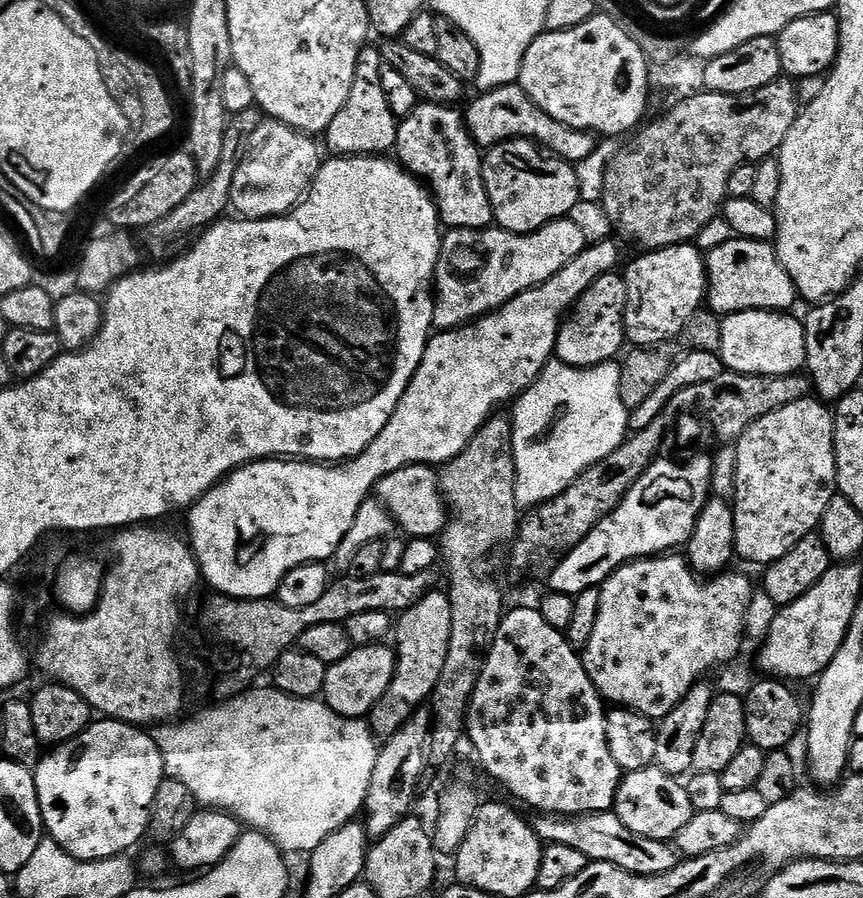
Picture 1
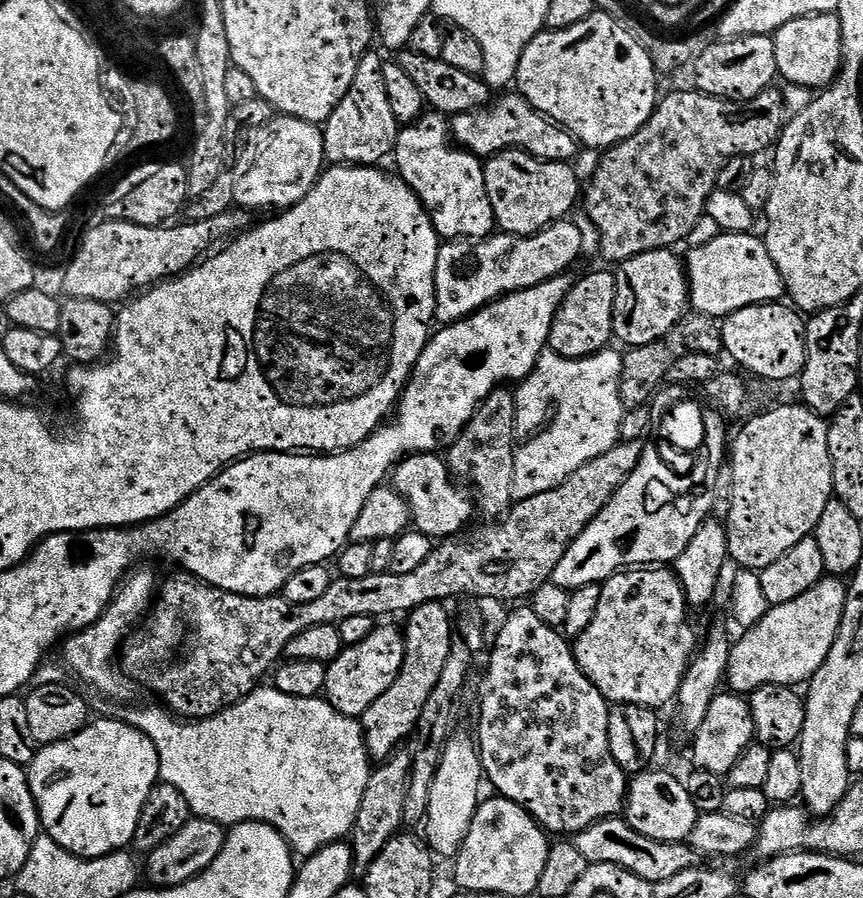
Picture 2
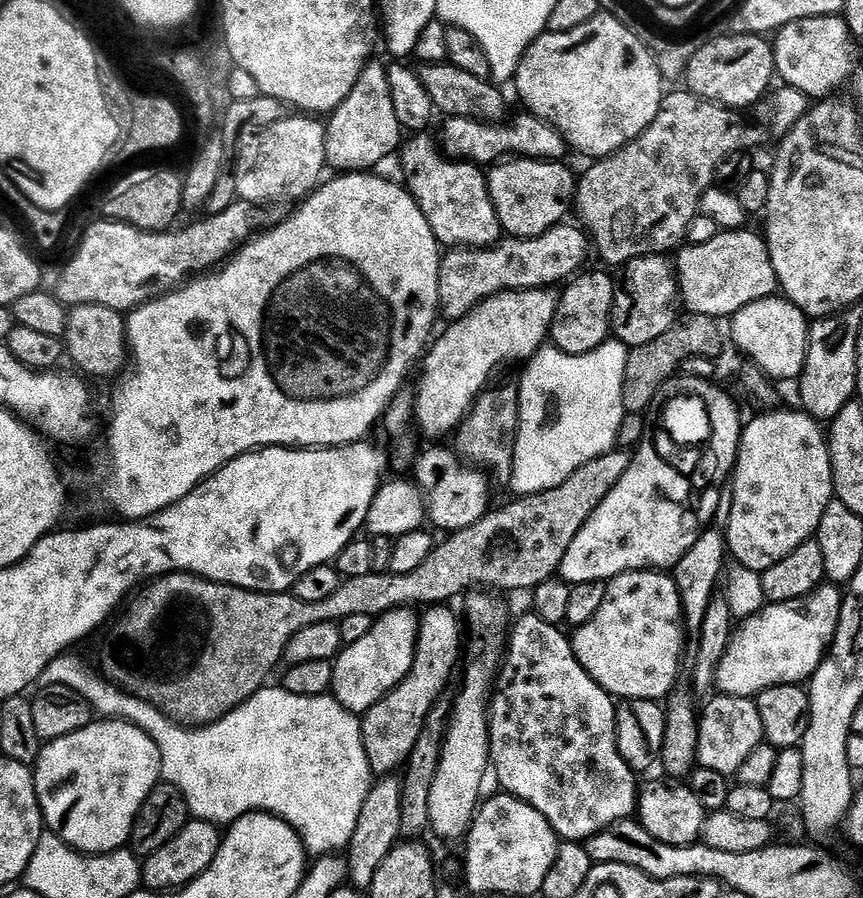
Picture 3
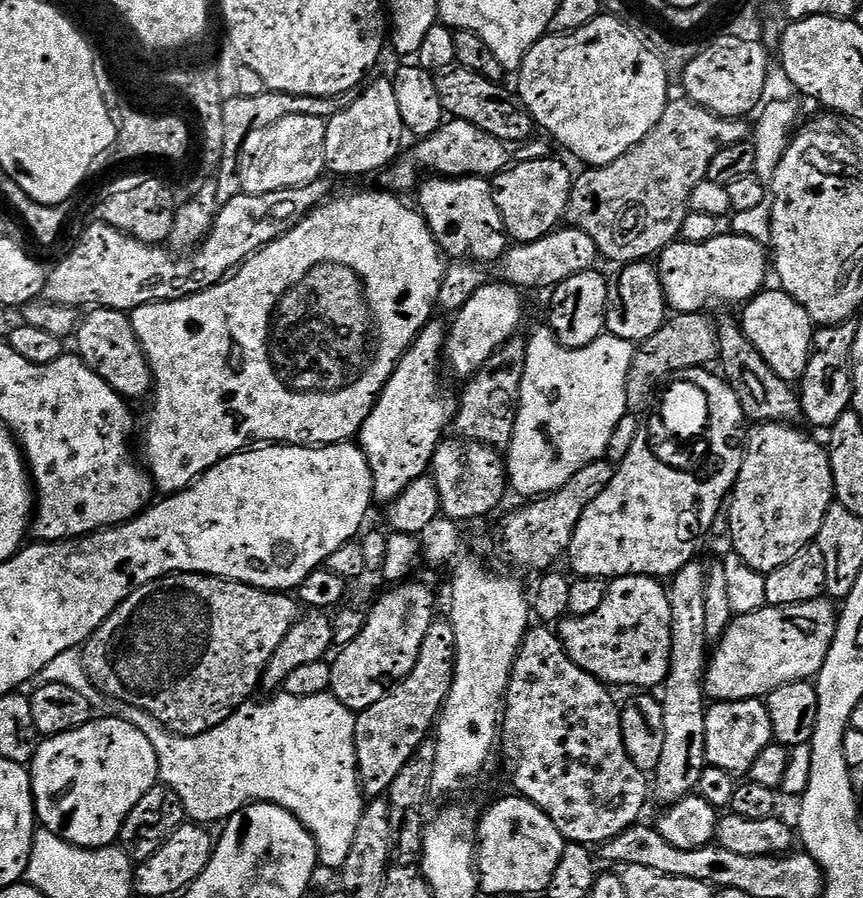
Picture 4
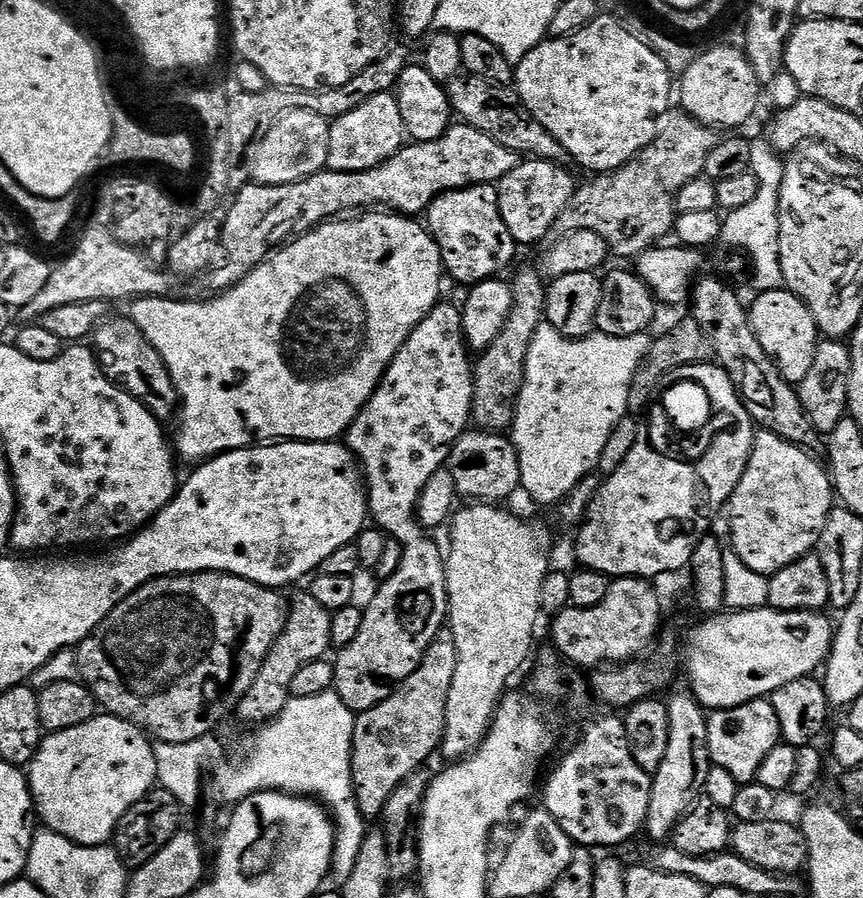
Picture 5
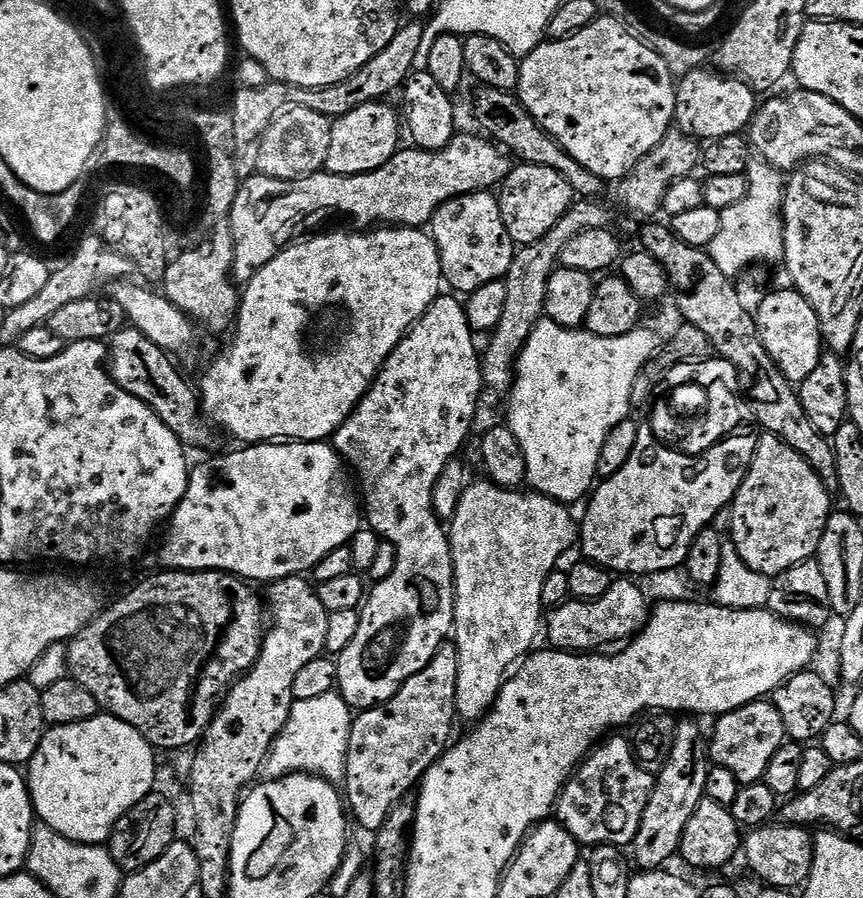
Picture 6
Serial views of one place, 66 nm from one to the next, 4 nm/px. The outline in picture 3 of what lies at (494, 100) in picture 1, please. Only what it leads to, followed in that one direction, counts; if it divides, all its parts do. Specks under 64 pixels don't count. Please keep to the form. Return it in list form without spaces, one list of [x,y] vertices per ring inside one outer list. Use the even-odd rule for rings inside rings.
[[[523,114],[516,122],[506,128],[505,123],[484,124],[481,120],[471,120],[461,116],[447,117],[444,124],[445,157],[456,162],[467,162],[477,166],[495,166],[509,158],[527,158],[530,160],[550,160],[560,162],[565,159],[566,145],[558,129],[531,114]]]

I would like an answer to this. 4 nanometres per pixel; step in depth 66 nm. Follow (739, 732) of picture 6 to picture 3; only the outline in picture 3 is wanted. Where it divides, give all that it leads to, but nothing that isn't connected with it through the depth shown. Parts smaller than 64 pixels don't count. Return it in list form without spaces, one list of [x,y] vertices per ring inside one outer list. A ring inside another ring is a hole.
[[[716,694],[705,708],[703,705],[698,730],[699,767],[718,770],[718,774],[729,778],[735,777],[750,754],[754,754],[754,750],[763,743],[762,714],[758,714],[755,699]]]

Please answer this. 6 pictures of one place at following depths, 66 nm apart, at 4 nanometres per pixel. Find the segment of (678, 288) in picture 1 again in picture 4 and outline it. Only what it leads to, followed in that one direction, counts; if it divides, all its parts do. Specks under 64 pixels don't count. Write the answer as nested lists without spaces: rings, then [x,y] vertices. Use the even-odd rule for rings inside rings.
[[[651,263],[625,264],[608,286],[608,309],[606,310],[607,331],[611,335],[639,346],[646,338],[654,338],[669,319],[668,299],[664,296],[660,273]]]

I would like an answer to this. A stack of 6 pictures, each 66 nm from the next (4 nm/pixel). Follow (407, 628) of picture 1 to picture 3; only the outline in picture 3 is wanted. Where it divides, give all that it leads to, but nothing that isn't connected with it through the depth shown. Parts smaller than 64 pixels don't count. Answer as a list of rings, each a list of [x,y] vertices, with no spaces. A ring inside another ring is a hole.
[[[438,604],[428,606],[423,609],[420,616],[420,633],[416,639],[416,653],[412,669],[406,674],[406,678],[401,684],[383,696],[371,710],[363,713],[360,720],[360,737],[366,750],[366,758],[372,767],[373,777],[388,778],[399,773],[405,767],[414,750],[414,742],[418,742],[418,734],[426,726],[426,718],[430,710],[445,695],[444,687],[452,680],[452,671],[456,668],[456,663],[460,660],[460,620],[456,617],[456,612],[448,604]]]

